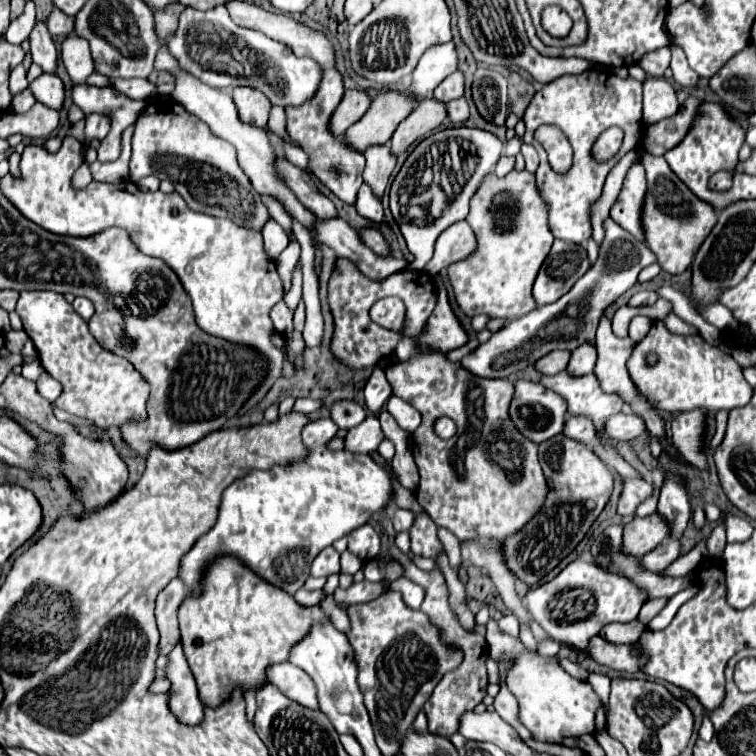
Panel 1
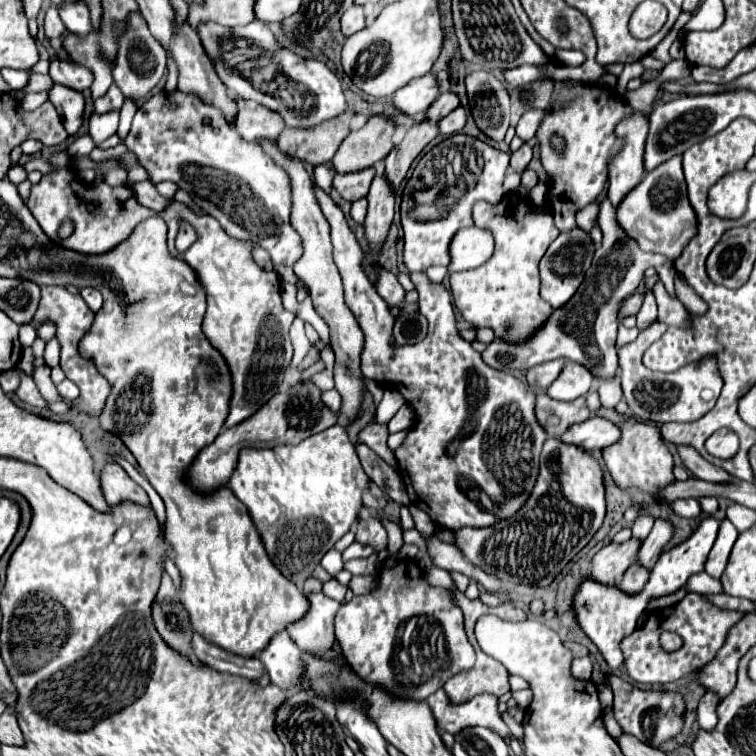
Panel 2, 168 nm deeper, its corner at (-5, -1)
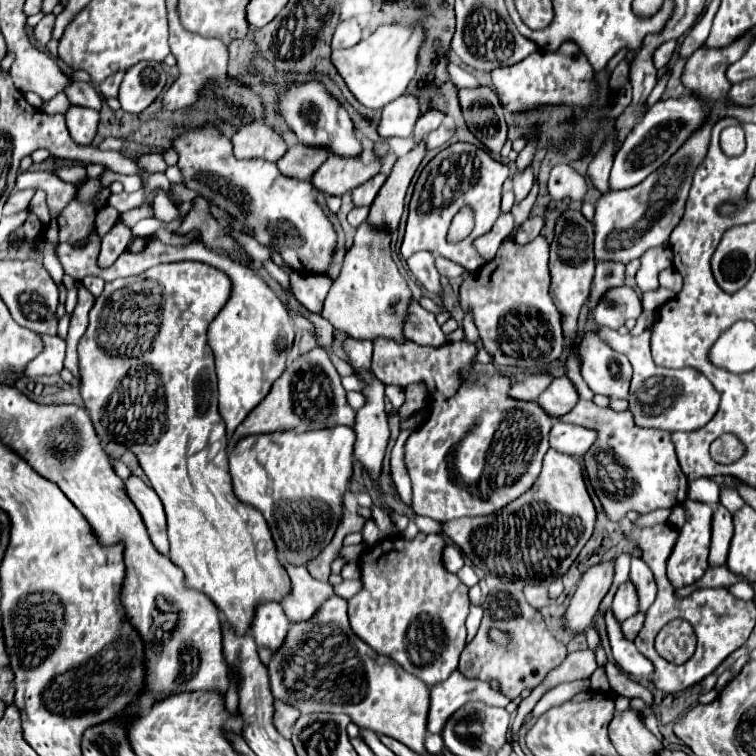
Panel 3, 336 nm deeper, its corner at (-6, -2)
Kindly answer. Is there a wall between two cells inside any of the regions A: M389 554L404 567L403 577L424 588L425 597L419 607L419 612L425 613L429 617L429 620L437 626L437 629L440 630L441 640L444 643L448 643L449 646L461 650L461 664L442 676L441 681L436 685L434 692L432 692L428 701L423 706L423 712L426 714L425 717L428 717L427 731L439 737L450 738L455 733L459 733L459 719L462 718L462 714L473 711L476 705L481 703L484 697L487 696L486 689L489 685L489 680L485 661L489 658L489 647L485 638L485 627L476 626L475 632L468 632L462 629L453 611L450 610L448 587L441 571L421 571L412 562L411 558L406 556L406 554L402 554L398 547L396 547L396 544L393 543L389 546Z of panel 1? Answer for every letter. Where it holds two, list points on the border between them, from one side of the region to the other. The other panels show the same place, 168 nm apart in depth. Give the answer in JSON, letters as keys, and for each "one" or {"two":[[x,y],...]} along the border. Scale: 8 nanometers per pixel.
{"A":"one"}

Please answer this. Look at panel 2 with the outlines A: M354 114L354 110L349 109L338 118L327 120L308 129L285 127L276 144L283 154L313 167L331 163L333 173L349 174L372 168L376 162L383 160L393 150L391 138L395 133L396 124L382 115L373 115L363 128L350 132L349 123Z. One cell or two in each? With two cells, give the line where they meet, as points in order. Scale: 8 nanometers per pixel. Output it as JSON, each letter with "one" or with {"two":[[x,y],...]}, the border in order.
{"A":{"two":[[350,132],[342,140],[330,162]]}}

